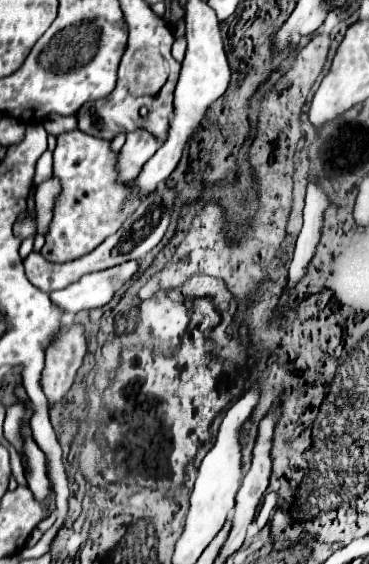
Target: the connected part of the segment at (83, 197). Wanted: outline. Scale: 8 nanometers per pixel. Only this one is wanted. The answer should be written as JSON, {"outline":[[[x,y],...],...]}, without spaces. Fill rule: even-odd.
{"outline":[[[78,129],[58,137],[54,149],[54,175],[62,181],[62,193],[56,201],[46,245],[40,251],[48,261],[66,263],[90,253],[98,243],[118,231],[120,223],[138,207],[134,195],[126,191],[130,183],[114,187],[114,155],[108,141],[94,139]]]}

